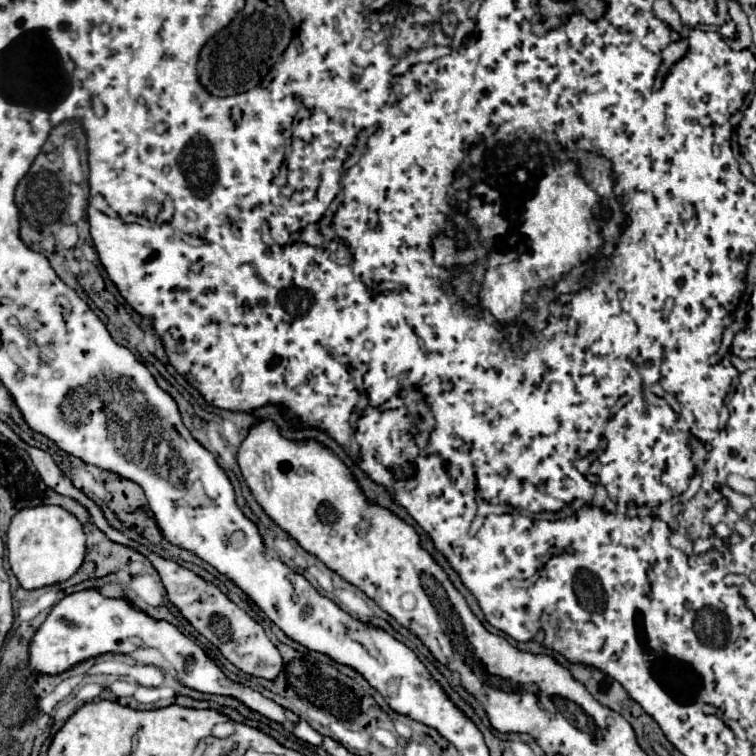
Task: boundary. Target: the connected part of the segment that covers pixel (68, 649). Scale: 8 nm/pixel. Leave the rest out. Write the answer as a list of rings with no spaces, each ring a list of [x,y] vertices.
[[[98,589],[76,591],[72,595],[66,595],[58,605],[52,607],[50,615],[46,617],[46,621],[36,631],[30,643],[30,667],[36,673],[56,675],[84,659],[98,657],[104,653],[132,653],[138,647],[156,647],[176,669],[178,681],[182,685],[202,693],[232,695],[242,703],[246,703],[250,709],[266,715],[272,721],[282,723],[298,739],[306,741],[306,721],[300,719],[296,713],[282,709],[278,703],[266,699],[262,693],[254,691],[252,687],[228,679],[224,671],[204,653],[204,649],[198,647],[194,641],[190,641],[186,635],[182,635],[182,631],[172,623],[150,617],[142,609],[136,609],[128,599],[104,597]]]

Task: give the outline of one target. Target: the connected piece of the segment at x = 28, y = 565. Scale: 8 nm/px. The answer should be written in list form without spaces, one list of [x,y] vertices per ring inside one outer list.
[[[38,505],[20,509],[8,527],[8,561],[24,589],[38,589],[70,579],[84,561],[86,535],[82,523],[58,505]]]

